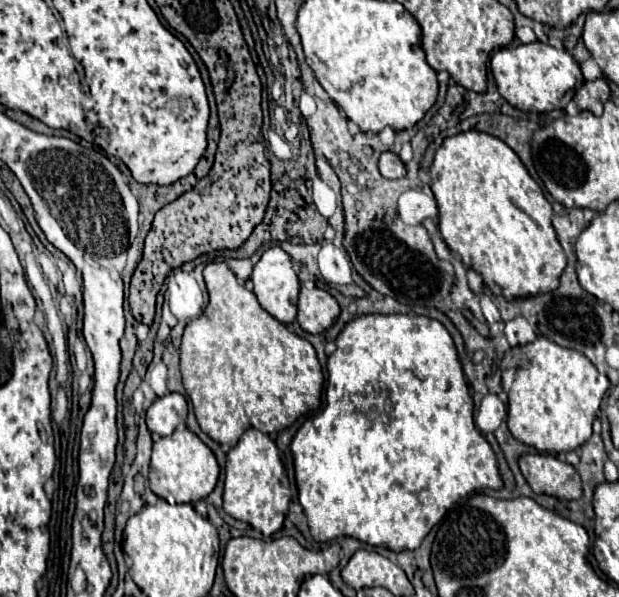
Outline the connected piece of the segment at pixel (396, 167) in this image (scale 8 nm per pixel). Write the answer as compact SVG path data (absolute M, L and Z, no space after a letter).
M382 152L380 156L380 174L384 178L402 178L406 176L406 166L402 164L402 160L394 154L394 152Z

